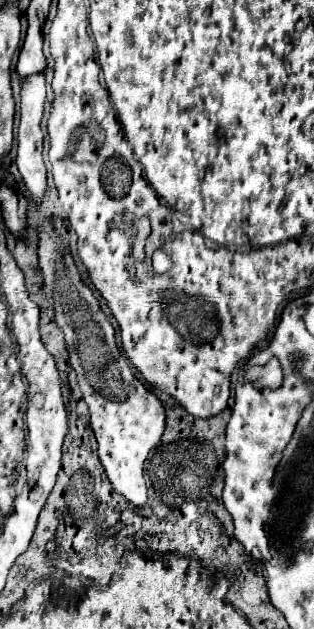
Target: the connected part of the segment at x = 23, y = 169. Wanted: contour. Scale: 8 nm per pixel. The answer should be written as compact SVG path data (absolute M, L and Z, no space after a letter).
M45 72L31 74L27 82L23 82L21 90L21 124L19 124L19 148L17 148L17 166L23 176L27 196L35 202L41 200L43 190L47 188L45 182L45 164L43 164L43 132L41 132L41 118L43 118L43 104L45 104Z

